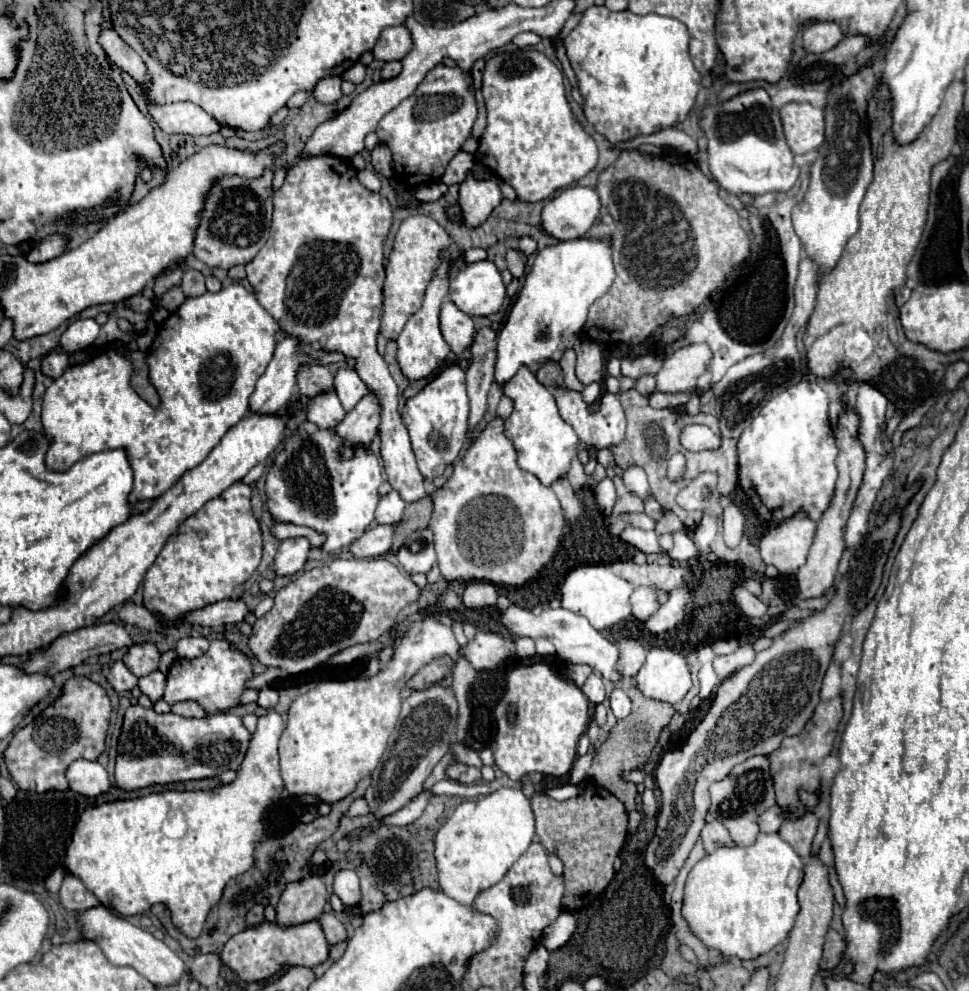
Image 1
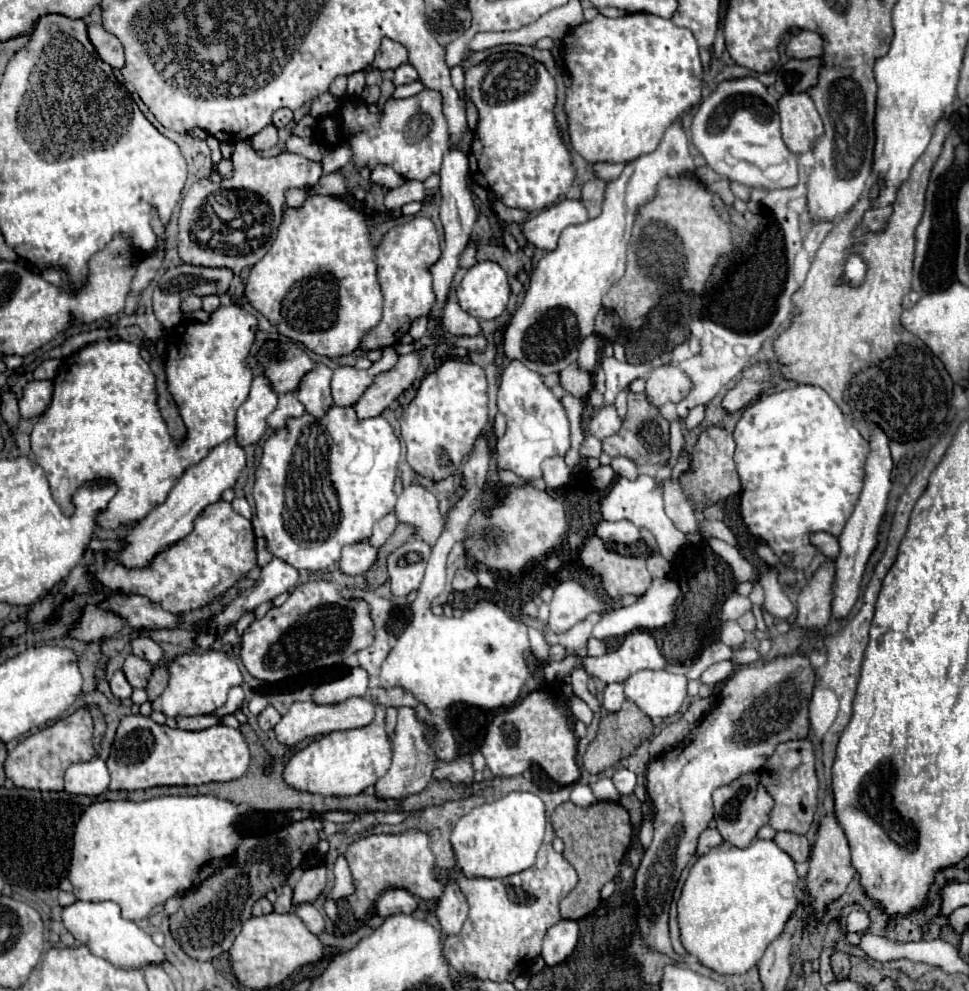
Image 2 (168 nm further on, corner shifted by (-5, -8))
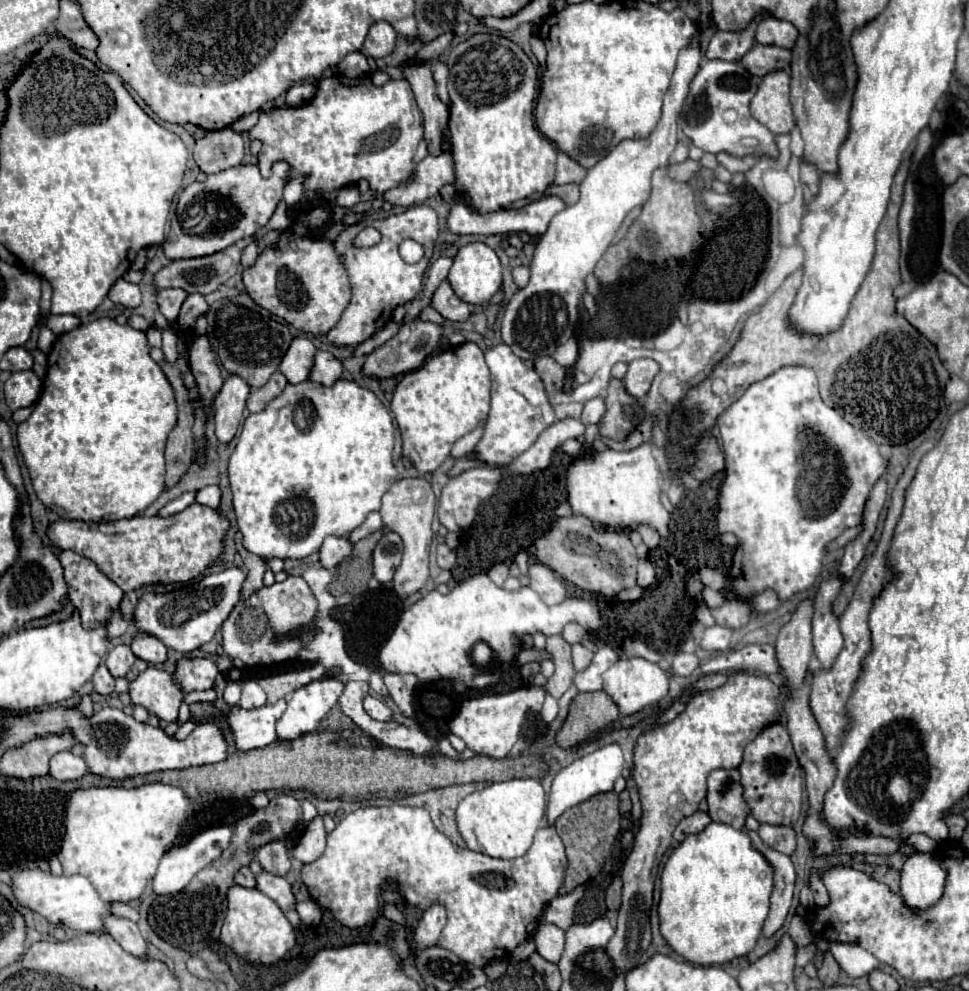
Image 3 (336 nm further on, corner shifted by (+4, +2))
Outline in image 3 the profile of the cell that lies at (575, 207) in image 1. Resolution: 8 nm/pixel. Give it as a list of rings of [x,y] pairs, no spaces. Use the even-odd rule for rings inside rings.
[[[545,196],[521,210],[501,210],[501,212],[491,212],[491,214],[475,214],[467,210],[463,204],[453,204],[447,216],[447,230],[463,236],[463,234],[507,234],[507,232],[527,232],[527,234],[543,234],[551,222],[551,218],[561,212],[565,204],[557,196]]]

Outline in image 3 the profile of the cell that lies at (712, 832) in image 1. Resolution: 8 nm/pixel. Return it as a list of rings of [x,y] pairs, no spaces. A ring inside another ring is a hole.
[[[697,810],[695,814],[691,814],[691,816],[683,818],[683,820],[677,824],[675,832],[673,832],[673,844],[677,846],[677,844],[681,844],[681,842],[683,842],[683,838],[685,838],[685,836],[701,832],[709,822],[711,822],[709,814],[707,814],[707,812],[701,812],[701,810]]]

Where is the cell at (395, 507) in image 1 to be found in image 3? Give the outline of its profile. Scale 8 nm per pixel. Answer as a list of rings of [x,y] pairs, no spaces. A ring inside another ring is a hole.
[[[373,512],[373,514],[369,514],[369,516],[365,518],[365,522],[363,522],[357,530],[353,530],[353,532],[349,534],[349,542],[351,542],[351,544],[357,544],[359,540],[367,538],[369,534],[377,532],[379,528],[381,528],[381,514],[379,514],[379,512]]]

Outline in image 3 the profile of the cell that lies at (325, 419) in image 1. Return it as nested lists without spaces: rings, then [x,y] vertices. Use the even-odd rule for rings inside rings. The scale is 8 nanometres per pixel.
[[[293,338],[289,350],[281,360],[279,370],[291,384],[305,382],[313,366],[313,356],[315,356],[315,346],[309,338]]]

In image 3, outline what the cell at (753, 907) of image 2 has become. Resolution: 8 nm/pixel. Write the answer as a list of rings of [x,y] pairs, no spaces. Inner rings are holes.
[[[711,822],[701,834],[689,834],[669,856],[661,872],[659,932],[663,940],[685,960],[701,966],[731,962],[745,956],[757,944],[763,922],[769,914],[769,896],[773,890],[773,870],[757,852],[745,830],[733,830],[729,824]]]

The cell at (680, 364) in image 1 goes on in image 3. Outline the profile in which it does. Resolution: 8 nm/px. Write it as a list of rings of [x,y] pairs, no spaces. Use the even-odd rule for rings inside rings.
[[[649,358],[633,360],[623,378],[625,390],[635,398],[643,398],[649,392],[651,380],[657,372],[659,372],[659,364],[655,360],[649,360]]]

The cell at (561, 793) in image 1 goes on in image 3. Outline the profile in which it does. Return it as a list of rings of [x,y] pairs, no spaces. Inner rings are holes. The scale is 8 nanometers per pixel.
[[[607,744],[597,748],[595,752],[577,758],[573,764],[569,764],[567,768],[563,768],[555,778],[553,778],[553,786],[549,792],[549,808],[547,808],[547,818],[549,824],[553,824],[567,808],[577,806],[583,800],[589,800],[595,794],[601,792],[611,792],[615,780],[621,776],[623,770],[623,752],[617,744]]]

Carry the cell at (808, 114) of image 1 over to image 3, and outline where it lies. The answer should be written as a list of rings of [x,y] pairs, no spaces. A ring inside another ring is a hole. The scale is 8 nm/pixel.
[[[773,70],[763,76],[757,94],[751,100],[751,114],[775,136],[787,134],[795,126],[789,100],[789,72]]]

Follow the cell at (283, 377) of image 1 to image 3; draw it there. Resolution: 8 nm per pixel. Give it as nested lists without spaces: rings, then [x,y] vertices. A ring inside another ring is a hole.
[[[229,376],[215,396],[215,436],[221,444],[229,444],[235,438],[249,392],[251,388],[243,378]]]

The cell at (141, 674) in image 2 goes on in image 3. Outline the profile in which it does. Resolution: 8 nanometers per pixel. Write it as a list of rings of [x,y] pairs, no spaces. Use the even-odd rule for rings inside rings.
[[[117,644],[117,646],[111,650],[111,654],[107,654],[107,658],[105,658],[105,666],[109,668],[109,672],[111,672],[115,678],[125,676],[127,670],[133,666],[133,662],[135,662],[135,654],[133,654],[131,648],[125,646],[125,644]]]

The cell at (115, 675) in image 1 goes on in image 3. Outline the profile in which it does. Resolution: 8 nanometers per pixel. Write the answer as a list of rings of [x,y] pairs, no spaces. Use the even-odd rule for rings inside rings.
[[[99,664],[99,668],[95,670],[91,682],[93,682],[93,688],[95,688],[97,694],[109,696],[109,694],[115,692],[115,678],[111,676],[111,672],[107,670],[105,664]]]

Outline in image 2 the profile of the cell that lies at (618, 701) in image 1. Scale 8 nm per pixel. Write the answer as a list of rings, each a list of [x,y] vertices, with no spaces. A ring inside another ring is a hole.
[[[614,682],[614,684],[608,684],[602,692],[602,706],[608,710],[608,712],[618,712],[618,708],[622,708],[626,696],[624,696],[624,690],[622,690],[622,684]]]

